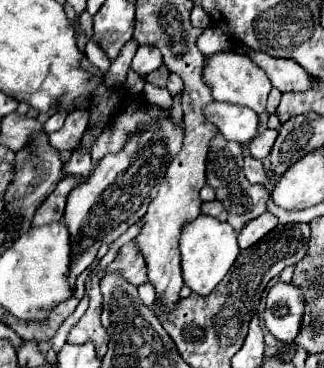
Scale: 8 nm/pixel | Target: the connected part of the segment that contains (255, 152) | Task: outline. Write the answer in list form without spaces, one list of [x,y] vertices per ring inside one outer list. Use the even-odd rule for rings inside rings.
[[[265,129],[261,135],[257,135],[255,139],[251,139],[251,157],[255,159],[265,159],[271,153],[271,147],[277,139],[277,129]]]

